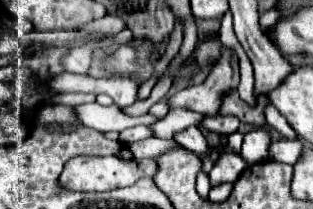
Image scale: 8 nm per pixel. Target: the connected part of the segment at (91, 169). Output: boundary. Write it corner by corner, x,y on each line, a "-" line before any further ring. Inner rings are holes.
74,156
64,166
64,172
60,176
60,186
68,190
78,190
78,192
106,192
106,190
130,186
136,180
144,176
154,176
154,174
156,174
154,160
132,158
126,162
116,156

